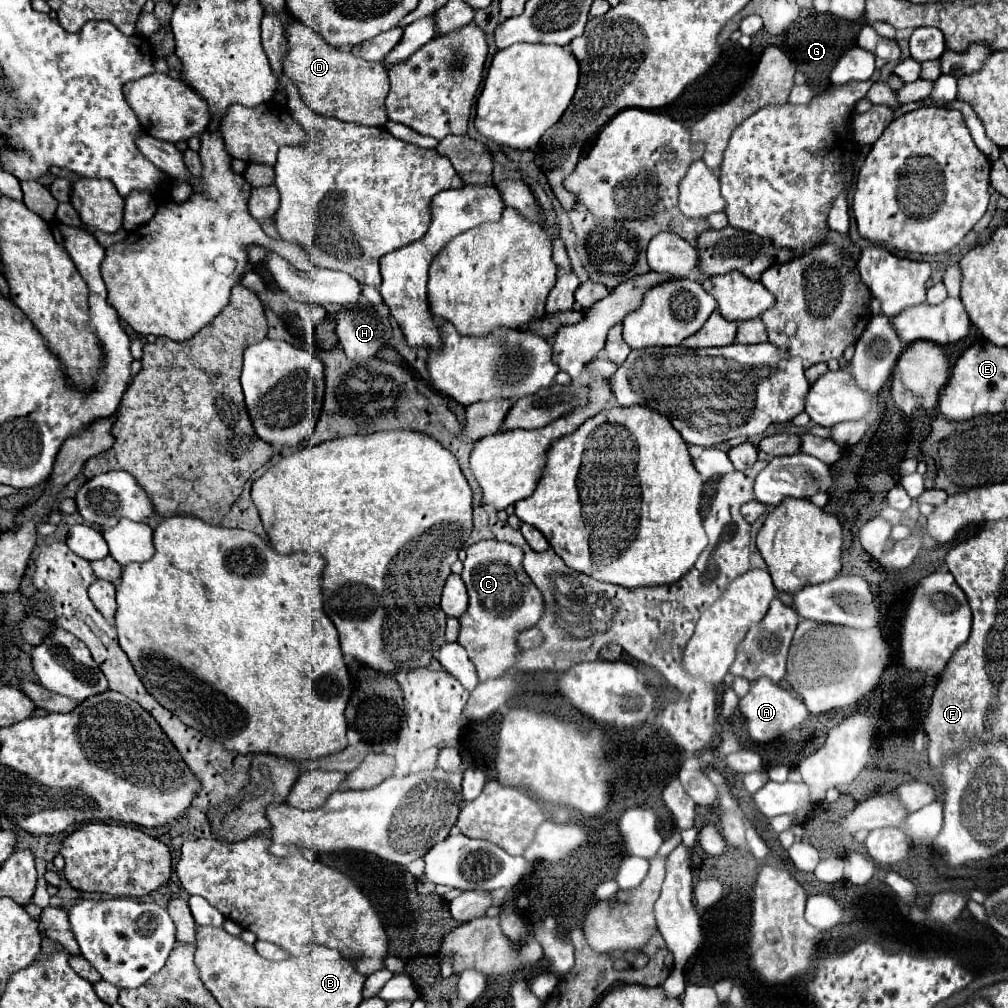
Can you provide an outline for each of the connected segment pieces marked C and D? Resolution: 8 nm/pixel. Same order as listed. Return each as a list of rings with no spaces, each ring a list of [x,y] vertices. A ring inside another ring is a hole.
[[[480,540],[466,550],[462,580],[468,588],[468,610],[460,616],[458,644],[468,650],[472,664],[476,666],[478,680],[504,676],[514,664],[520,652],[518,634],[536,626],[544,614],[544,598],[532,580],[528,580],[522,568],[524,552],[520,546],[500,540]]]
[[[288,20],[284,28],[288,52],[282,60],[282,72],[296,82],[296,88],[304,104],[322,116],[338,118],[342,122],[354,122],[362,126],[384,126],[388,122],[384,100],[390,90],[388,70],[382,62],[368,62],[356,58],[352,52],[344,52],[328,44],[312,28],[300,20]],[[350,60],[354,60],[350,64]]]

